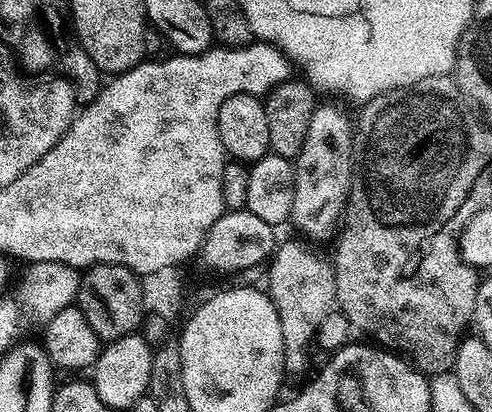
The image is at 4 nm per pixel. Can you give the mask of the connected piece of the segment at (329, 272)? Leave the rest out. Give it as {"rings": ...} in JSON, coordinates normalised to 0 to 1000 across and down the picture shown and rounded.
{"rings":[[[571,585],[543,638],[543,655],[541,711],[553,726],[573,786],[577,896],[587,910],[610,908],[626,888],[626,859],[618,852],[626,828],[632,820],[636,828],[654,777],[663,777],[683,743],[683,648],[618,587]]]}

